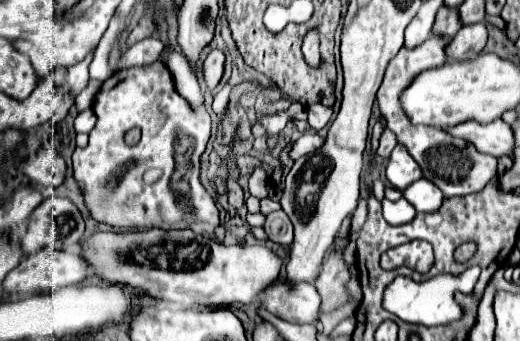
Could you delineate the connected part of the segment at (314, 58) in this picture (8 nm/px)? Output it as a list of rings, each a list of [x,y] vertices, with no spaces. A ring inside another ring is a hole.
[[[308,31],[308,35],[304,37],[302,51],[304,51],[304,59],[306,59],[306,63],[312,65],[314,69],[318,69],[318,67],[320,67],[320,53],[318,53],[316,33],[314,33],[314,31]]]

